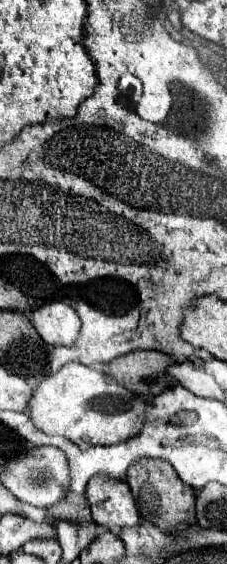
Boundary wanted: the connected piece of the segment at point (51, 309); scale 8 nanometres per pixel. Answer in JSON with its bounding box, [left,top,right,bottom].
[33,300,81,346]

